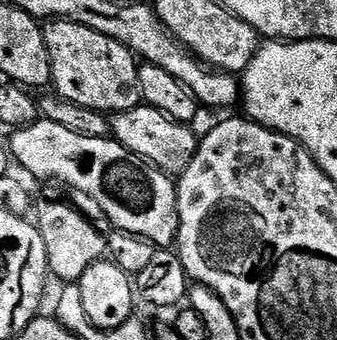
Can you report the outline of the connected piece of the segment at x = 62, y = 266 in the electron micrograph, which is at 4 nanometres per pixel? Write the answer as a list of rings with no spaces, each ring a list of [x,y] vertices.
[[[45,198],[36,203],[35,225],[43,236],[43,248],[49,261],[50,275],[58,278],[61,284],[80,282],[83,272],[91,268],[91,264],[102,261],[107,254],[107,238],[101,230],[76,206],[65,198]]]

